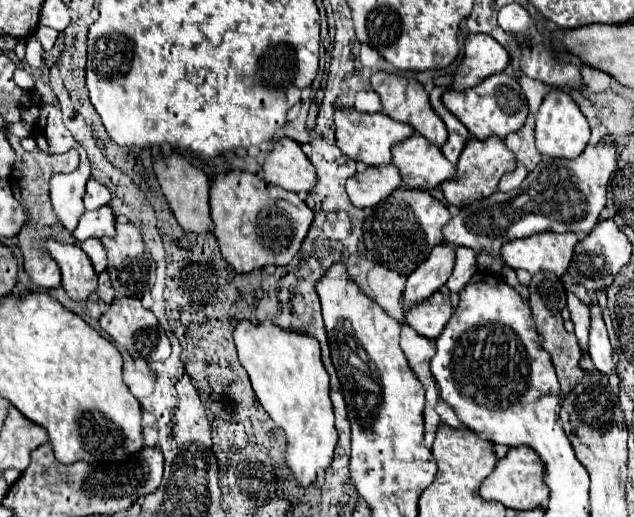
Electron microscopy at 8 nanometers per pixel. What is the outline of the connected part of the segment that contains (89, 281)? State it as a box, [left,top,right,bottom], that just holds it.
[43,238,97,300]

